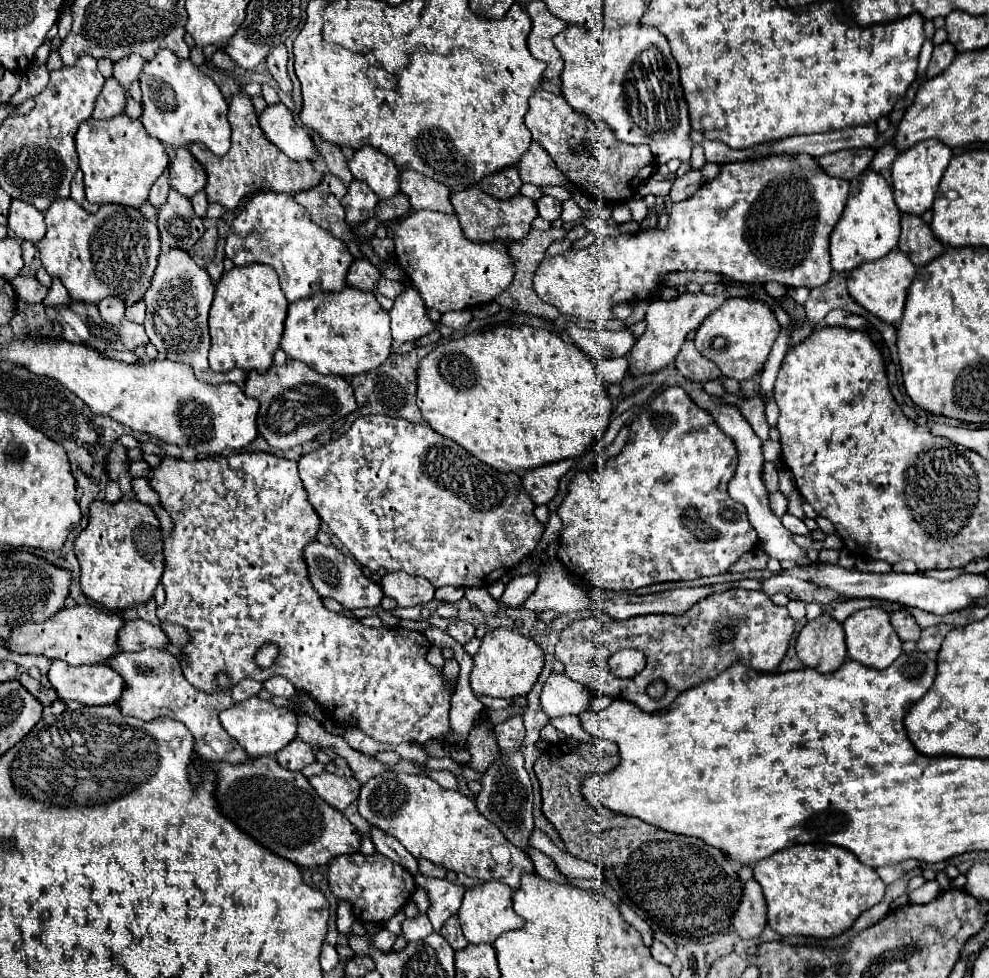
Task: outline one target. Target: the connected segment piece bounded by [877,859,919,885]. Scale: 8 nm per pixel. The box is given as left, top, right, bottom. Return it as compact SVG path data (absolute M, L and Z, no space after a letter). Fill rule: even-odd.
M907 859L907 861L901 861L901 863L897 863L897 865L879 867L879 869L877 869L877 873L879 873L879 877L889 885L889 883L897 881L899 877L903 877L905 873L909 873L911 869L915 869L917 865L919 865L919 863L917 863L915 859Z

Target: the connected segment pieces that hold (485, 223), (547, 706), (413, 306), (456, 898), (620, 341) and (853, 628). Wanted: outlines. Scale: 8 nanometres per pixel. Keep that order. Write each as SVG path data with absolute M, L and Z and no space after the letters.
M471 187L471 189L463 189L463 191L455 191L451 193L451 205L455 207L455 213L459 217L463 235L469 241L475 243L487 243L487 241L505 241L505 243L515 243L515 241L523 241L525 235L531 229L531 223L537 215L535 211L535 203L523 195L515 195L509 201L499 201L491 195L487 195L485 191L481 191L479 187Z
M551 673L541 691L543 711L553 719L561 715L579 715L589 709L591 693L565 673Z
M405 287L405 291L399 295L399 299L395 299L393 309L389 311L389 317L391 317L393 339L399 343L417 341L419 337L423 337L431 331L439 331L444 337L454 334L454 329L445 327L443 323L433 323L427 317L421 295L411 287Z
M421 873L415 875L415 883L417 883L417 887L427 887L429 897L431 897L431 909L427 911L427 915L433 923L433 929L441 931L441 927L449 919L449 915L459 911L463 895L467 891L465 885L459 881L423 877Z
M565 323L565 333L579 349L589 353L595 361L603 357L623 357L635 343L635 335L629 329L595 331L581 329L575 323Z
M869 607L869 609L859 609L845 619L843 629L845 629L849 659L859 661L859 663L873 667L873 669L887 669L899 657L901 639L897 637L889 617L891 617L889 611L885 611L883 607Z

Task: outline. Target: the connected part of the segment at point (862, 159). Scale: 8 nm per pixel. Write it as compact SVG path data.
M843 149L843 151L827 153L819 157L817 161L819 161L819 167L827 175L841 177L841 179L853 179L869 167L873 155L875 155L873 149Z

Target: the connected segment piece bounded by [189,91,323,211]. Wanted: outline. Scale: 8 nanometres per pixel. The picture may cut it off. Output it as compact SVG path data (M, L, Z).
M243 91L235 93L229 101L229 125L231 125L231 149L223 157L211 153L207 147L199 143L189 145L189 151L203 165L207 173L205 195L209 203L219 203L225 209L233 211L241 203L243 197L253 195L257 191L277 191L277 193L295 195L303 189L307 191L321 183L323 173L321 171L317 173L311 161L287 159L283 151L279 151L271 141L265 139L263 131L259 129L253 105L251 105L251 97Z

